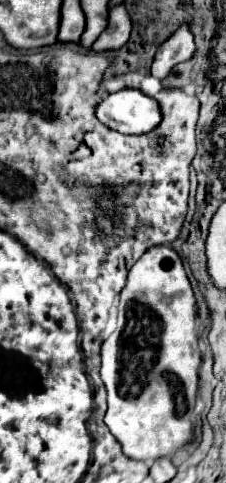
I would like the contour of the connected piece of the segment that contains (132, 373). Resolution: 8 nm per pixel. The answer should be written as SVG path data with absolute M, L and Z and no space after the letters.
M157 245L157 247L151 247L147 249L141 258L129 271L127 275L127 283L121 291L121 297L119 297L119 321L117 321L117 329L103 341L101 345L101 377L103 377L103 383L107 387L107 403L109 403L109 409L107 409L107 415L105 415L105 423L107 427L111 429L111 433L115 435L115 439L121 443L123 447L123 453L135 461L155 461L155 459L161 459L161 457L169 457L177 447L181 445L187 445L193 441L195 433L193 433L193 421L191 421L191 413L193 413L193 407L195 407L195 393L197 393L197 381L199 381L199 365L203 361L201 357L201 351L199 351L199 345L197 345L197 299L195 299L195 293L191 289L191 283L187 279L187 273L183 269L183 263L181 263L181 257L175 253L173 247L167 247L167 245Z

